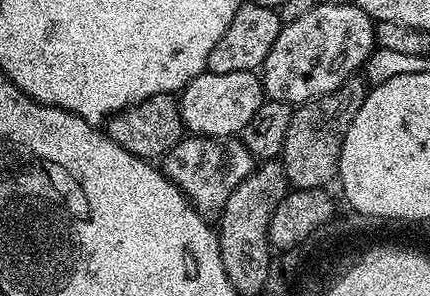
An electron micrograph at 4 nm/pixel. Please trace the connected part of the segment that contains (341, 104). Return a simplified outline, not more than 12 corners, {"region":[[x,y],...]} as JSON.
{"region":[[367,82],[294,109],[280,158],[294,189],[337,178]]}

